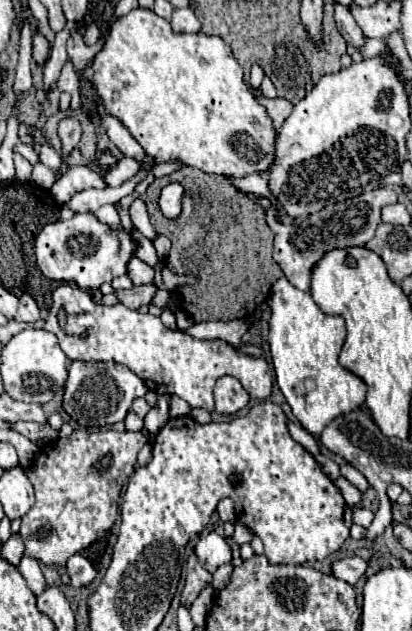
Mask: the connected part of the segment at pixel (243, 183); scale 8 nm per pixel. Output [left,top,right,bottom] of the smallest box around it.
[228,173,276,203]

